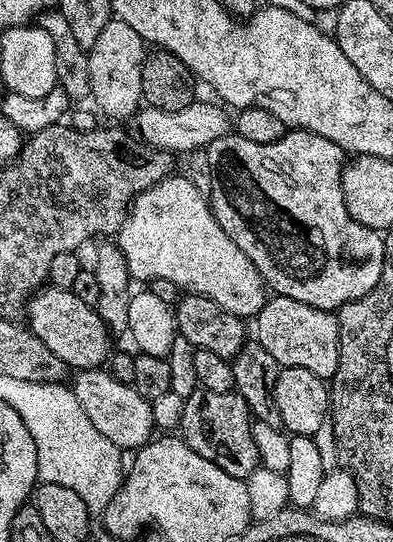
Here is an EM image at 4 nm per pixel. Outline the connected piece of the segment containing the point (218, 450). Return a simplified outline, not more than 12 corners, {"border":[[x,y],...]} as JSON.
{"border":[[237,391],[182,401],[181,439],[245,481],[260,467]]}

